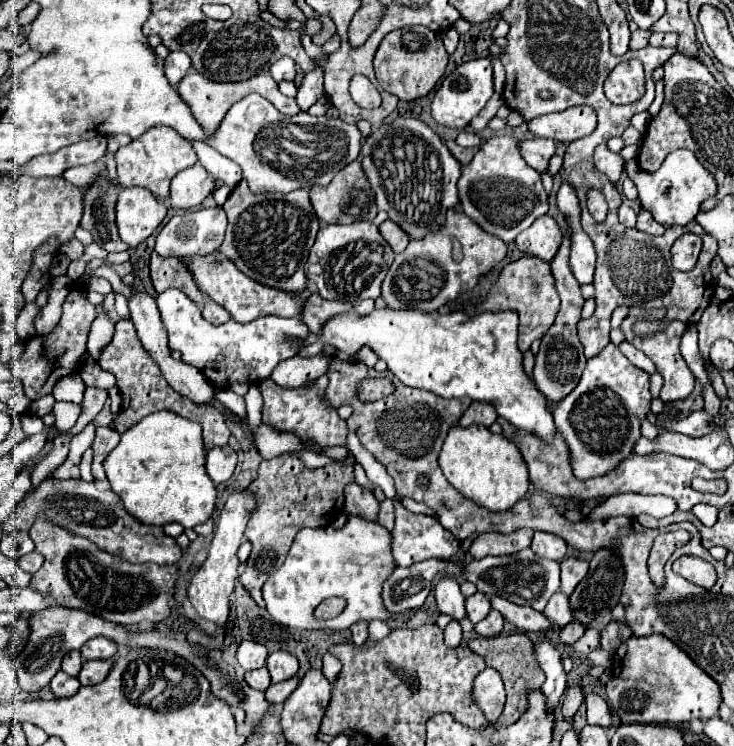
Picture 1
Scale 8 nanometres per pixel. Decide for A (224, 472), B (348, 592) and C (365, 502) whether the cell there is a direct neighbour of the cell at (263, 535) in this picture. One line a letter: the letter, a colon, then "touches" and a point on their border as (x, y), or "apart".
A: apart
B: touches (285, 558)
C: touches (344, 495)

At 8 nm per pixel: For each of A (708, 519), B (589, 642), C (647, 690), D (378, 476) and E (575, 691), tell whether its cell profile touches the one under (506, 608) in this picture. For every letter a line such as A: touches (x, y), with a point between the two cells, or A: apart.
A: apart
B: apart
C: apart
D: apart
E: apart

